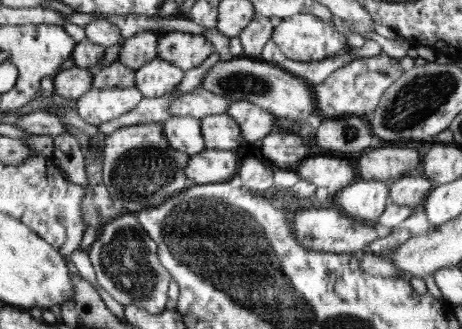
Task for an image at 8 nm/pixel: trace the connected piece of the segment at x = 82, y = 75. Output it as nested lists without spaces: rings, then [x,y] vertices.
[[[87,68],[63,69],[54,76],[54,91],[66,100],[77,100],[92,90],[95,75]]]

